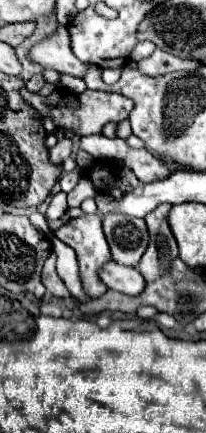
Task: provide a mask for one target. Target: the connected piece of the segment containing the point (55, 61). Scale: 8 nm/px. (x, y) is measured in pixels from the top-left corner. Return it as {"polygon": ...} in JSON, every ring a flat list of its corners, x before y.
{"polygon":[[59,24,57,30,39,40,31,50,29,50,29,60,43,68,53,68,61,74,71,74,71,76,83,76,85,64,73,56,71,50,71,36,67,26]]}

